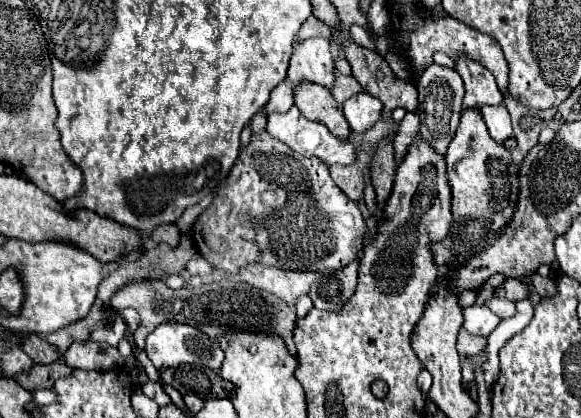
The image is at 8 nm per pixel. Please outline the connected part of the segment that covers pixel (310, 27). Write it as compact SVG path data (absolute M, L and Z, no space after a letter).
M310 16L310 18L302 24L302 28L300 28L297 34L297 42L305 40L305 36L311 36L311 34L318 34L318 36L324 36L324 38L330 40L330 28L326 28L324 24L320 24L320 20L314 18L314 16Z

